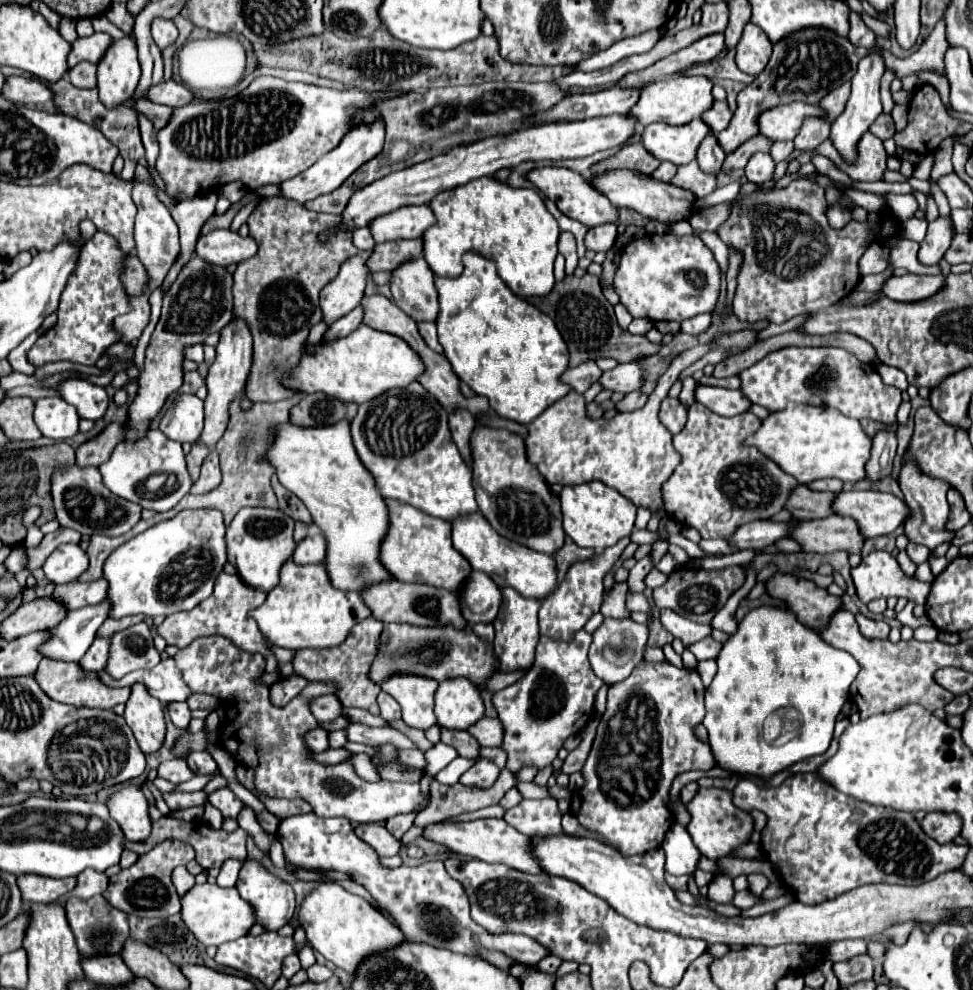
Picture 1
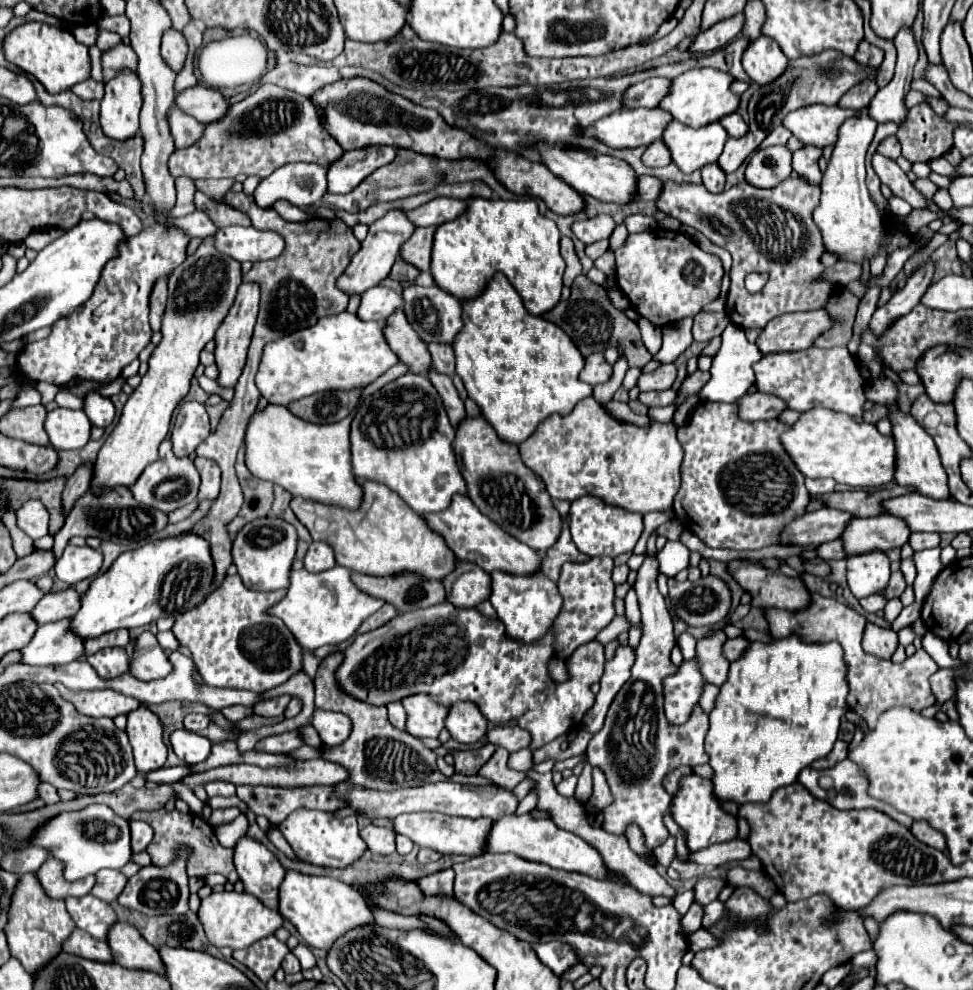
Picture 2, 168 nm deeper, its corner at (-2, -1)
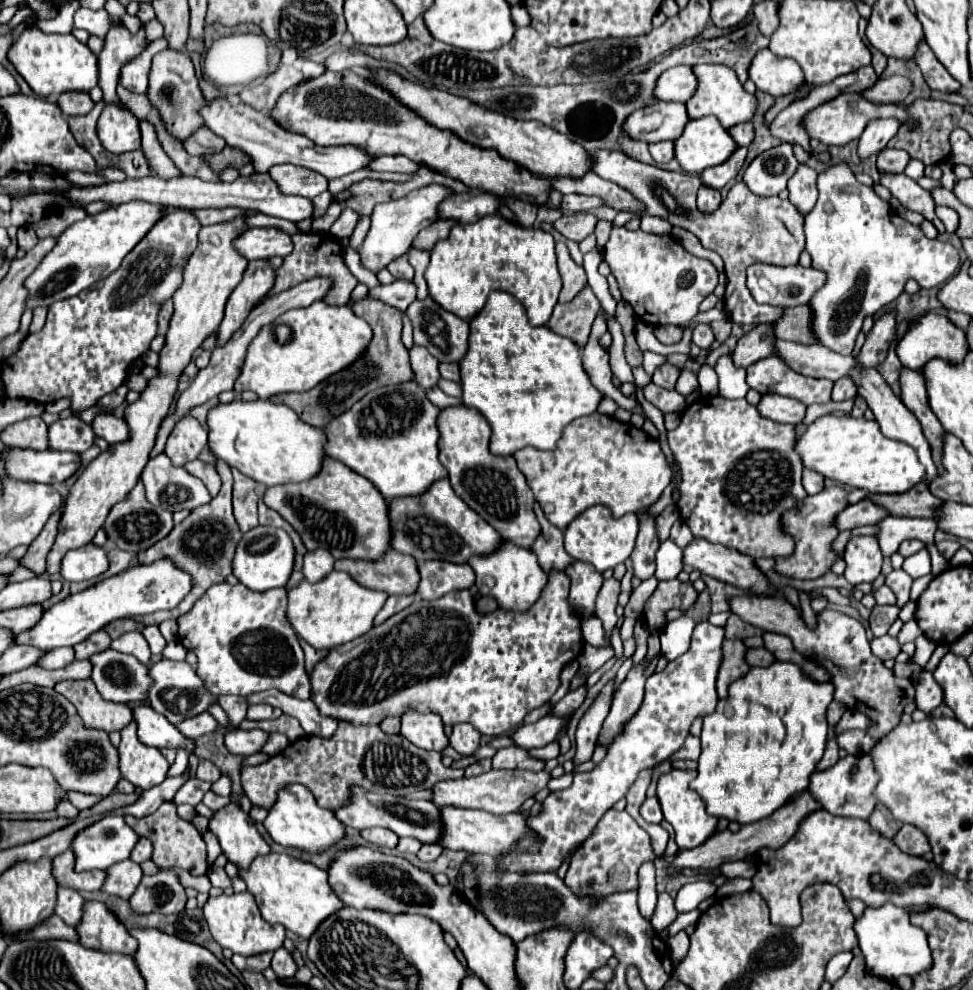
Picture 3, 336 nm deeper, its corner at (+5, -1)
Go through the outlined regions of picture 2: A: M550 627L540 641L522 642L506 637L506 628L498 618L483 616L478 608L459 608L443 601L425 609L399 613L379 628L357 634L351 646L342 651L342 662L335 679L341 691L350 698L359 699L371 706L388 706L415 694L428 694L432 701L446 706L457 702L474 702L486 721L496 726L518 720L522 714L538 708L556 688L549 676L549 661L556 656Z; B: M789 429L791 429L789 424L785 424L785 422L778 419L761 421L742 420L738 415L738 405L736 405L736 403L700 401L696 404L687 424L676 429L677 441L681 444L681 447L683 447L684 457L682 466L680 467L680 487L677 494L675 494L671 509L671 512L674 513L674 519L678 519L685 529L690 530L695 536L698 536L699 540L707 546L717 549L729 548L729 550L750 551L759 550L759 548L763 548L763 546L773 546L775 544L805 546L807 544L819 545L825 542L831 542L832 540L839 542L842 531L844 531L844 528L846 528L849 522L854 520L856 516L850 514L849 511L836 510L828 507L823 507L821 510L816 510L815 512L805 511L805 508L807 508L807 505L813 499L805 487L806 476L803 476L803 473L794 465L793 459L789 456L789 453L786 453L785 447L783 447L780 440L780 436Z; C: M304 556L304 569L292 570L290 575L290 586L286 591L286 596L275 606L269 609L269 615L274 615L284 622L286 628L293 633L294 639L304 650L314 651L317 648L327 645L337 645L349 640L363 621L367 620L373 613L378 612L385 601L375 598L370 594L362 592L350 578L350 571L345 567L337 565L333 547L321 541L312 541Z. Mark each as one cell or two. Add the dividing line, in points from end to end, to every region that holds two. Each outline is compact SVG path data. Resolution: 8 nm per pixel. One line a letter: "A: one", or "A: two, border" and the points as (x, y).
A: one
B: two, border (806, 512), (794, 518), (782, 530), (780, 539), (783, 543)
C: two, border (336, 565), (317, 572), (303, 569)

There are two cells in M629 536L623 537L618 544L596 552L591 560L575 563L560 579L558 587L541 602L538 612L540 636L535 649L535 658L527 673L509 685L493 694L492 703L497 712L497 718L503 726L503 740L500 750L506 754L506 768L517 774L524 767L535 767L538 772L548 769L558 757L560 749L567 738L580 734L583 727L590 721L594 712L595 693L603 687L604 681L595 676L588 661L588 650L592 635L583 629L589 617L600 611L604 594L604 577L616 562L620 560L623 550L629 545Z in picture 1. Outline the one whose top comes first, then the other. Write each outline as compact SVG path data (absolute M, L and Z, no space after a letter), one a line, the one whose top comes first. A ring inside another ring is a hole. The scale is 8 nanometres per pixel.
M629 536L623 537L618 544L596 552L591 560L575 563L560 579L558 587L541 602L538 612L538 626L540 636L549 636L555 640L569 641L575 632L583 628L589 617L600 611L604 594L604 577L616 562L620 560L623 550L629 545Z
M583 628L574 633L569 641L555 640L549 636L539 636L535 649L535 658L527 673L509 685L493 694L492 703L497 712L497 718L503 726L503 740L500 750L506 754L506 768L517 774L524 767L535 767L538 772L548 769L558 757L560 749L567 738L580 734L583 727L590 721L594 712L595 693L603 687L604 681L595 676L588 661L588 650L592 635Z

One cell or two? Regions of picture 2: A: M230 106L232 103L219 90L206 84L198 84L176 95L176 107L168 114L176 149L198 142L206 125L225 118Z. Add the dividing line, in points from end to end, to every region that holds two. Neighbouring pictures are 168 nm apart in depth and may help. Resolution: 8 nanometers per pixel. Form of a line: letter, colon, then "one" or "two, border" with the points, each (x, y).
A: two, border (175, 107), (179, 107), (205, 125)

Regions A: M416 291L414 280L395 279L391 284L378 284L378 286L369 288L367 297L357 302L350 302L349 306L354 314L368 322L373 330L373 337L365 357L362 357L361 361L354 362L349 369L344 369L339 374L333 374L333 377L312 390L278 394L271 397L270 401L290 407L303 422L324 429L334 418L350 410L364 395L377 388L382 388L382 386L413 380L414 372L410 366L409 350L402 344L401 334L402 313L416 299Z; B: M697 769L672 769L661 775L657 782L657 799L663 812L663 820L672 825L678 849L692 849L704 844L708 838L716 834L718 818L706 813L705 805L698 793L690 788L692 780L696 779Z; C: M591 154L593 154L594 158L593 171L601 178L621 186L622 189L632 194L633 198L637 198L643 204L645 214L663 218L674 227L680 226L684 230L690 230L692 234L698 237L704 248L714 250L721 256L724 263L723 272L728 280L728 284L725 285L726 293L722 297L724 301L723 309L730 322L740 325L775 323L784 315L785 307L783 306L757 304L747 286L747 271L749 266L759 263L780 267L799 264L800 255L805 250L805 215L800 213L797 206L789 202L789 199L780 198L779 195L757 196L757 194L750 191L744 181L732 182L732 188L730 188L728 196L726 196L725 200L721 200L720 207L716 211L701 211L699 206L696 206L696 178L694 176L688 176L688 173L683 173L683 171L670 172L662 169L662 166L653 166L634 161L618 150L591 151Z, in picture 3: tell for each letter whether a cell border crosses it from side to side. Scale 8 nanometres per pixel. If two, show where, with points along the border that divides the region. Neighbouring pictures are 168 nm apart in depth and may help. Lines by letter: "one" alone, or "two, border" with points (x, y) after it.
A: two, border (366, 297), (382, 301), (403, 312)
B: one
C: one

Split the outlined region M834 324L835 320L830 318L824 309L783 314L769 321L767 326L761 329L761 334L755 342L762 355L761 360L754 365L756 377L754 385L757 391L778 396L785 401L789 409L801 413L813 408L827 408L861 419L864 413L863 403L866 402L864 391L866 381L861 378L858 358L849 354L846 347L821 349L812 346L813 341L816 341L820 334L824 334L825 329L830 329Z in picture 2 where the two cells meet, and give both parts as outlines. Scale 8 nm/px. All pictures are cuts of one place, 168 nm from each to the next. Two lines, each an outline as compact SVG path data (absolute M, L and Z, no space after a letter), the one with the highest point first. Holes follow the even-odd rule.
M824 309L783 314L761 329L755 344L762 356L806 350L834 324Z
M810 346L798 352L781 352L762 356L754 365L759 392L782 398L791 410L806 412L813 408L827 408L861 419L866 402L866 381L861 378L858 358L849 354L846 347L828 349Z

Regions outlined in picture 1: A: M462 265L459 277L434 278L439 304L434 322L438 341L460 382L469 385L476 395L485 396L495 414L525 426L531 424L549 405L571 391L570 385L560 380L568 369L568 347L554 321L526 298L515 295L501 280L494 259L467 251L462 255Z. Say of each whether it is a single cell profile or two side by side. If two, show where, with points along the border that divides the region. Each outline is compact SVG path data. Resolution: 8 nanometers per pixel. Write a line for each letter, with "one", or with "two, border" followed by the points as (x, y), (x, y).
A: one

